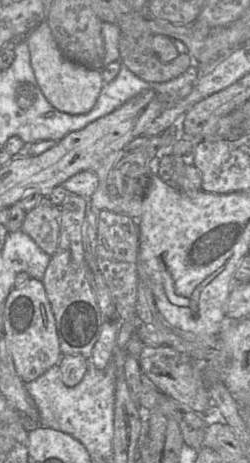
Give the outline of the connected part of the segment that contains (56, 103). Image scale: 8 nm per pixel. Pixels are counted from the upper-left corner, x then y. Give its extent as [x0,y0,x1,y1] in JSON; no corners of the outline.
[26,20,105,115]

